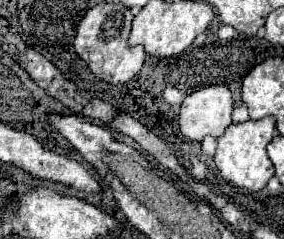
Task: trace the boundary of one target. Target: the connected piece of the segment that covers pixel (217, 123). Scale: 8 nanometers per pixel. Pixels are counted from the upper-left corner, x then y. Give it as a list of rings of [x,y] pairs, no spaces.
[[[209,84],[189,94],[179,112],[179,128],[185,138],[201,142],[205,136],[219,138],[231,124],[233,94],[223,84]]]

